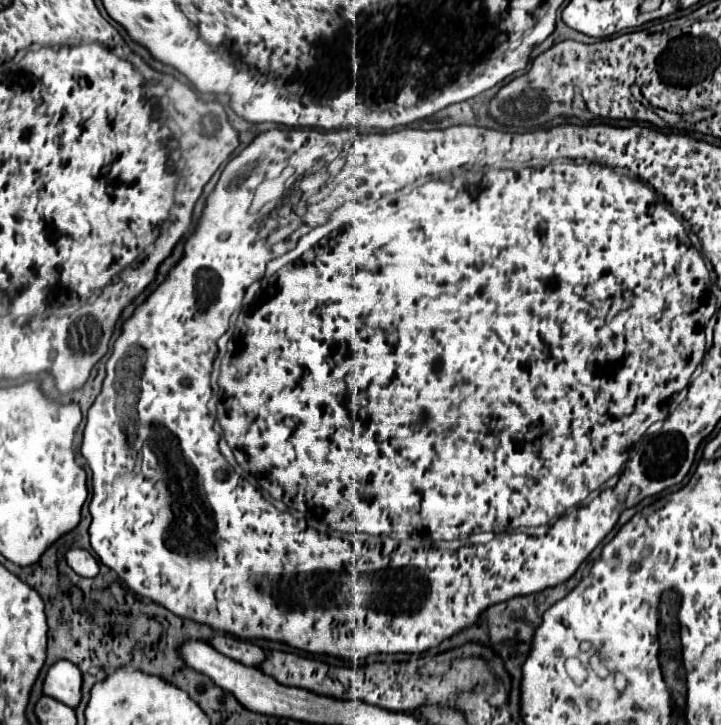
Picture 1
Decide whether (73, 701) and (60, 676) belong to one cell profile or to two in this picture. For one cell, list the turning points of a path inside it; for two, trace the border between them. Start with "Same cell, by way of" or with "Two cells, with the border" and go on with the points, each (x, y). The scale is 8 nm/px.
Same cell, by way of (66, 689)

